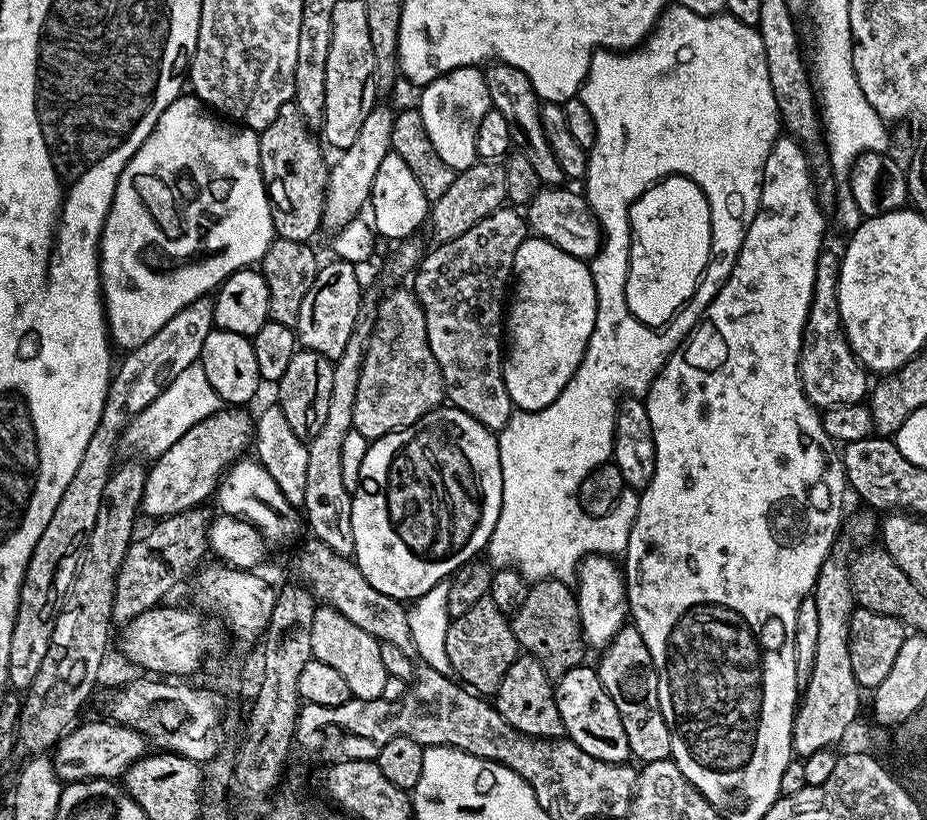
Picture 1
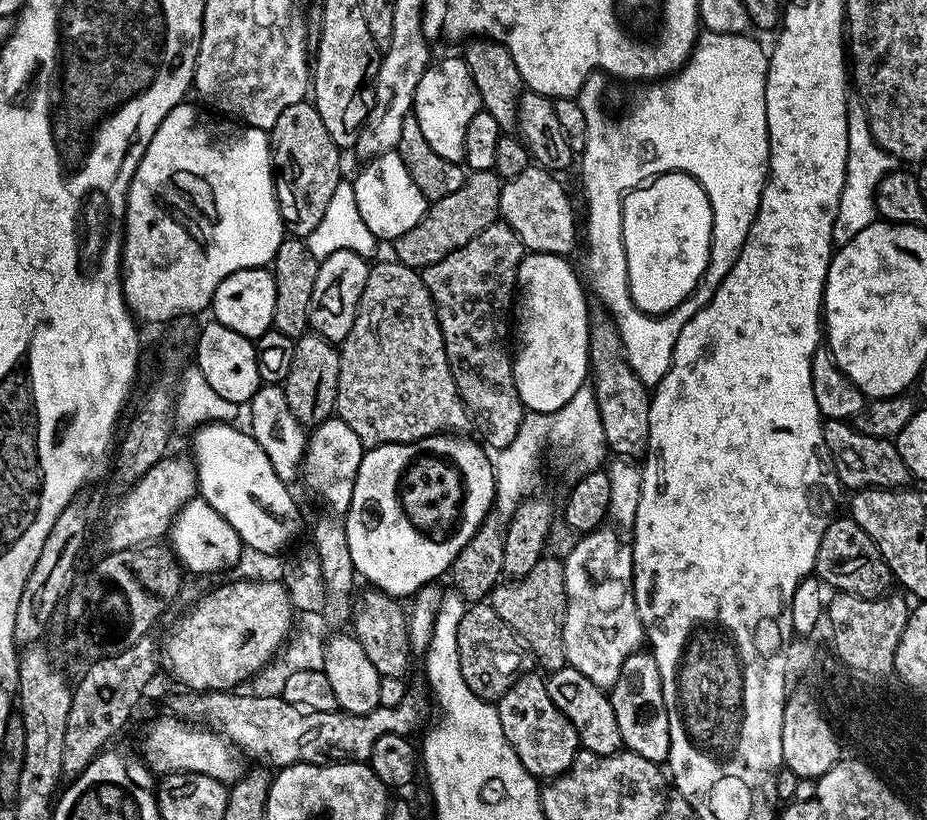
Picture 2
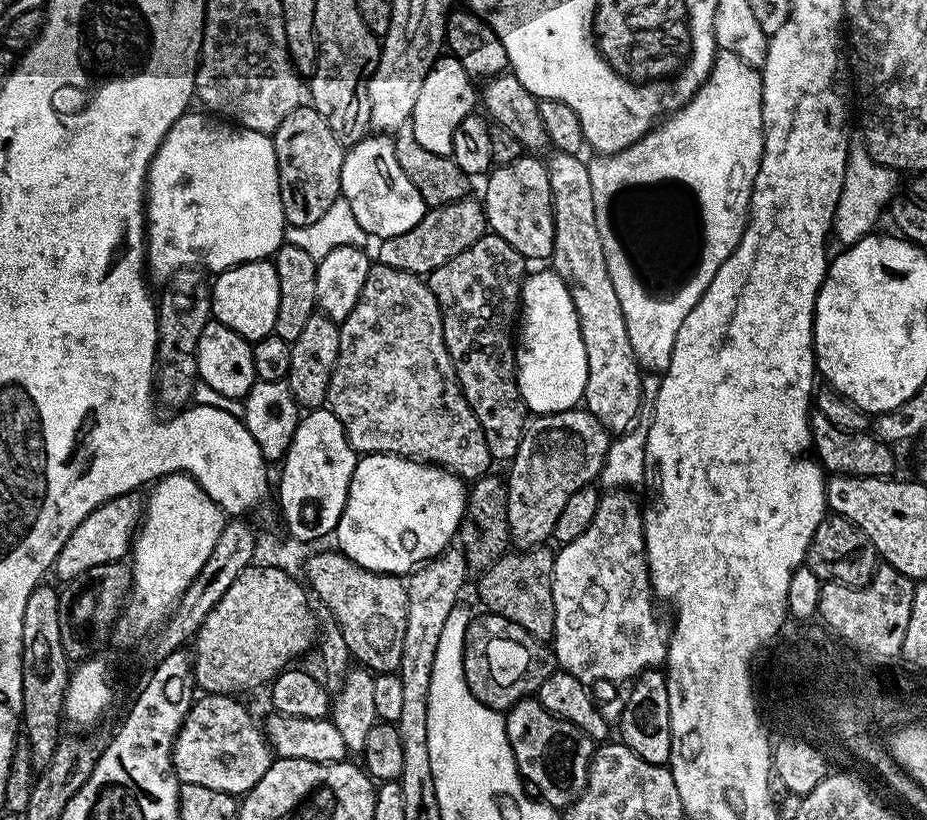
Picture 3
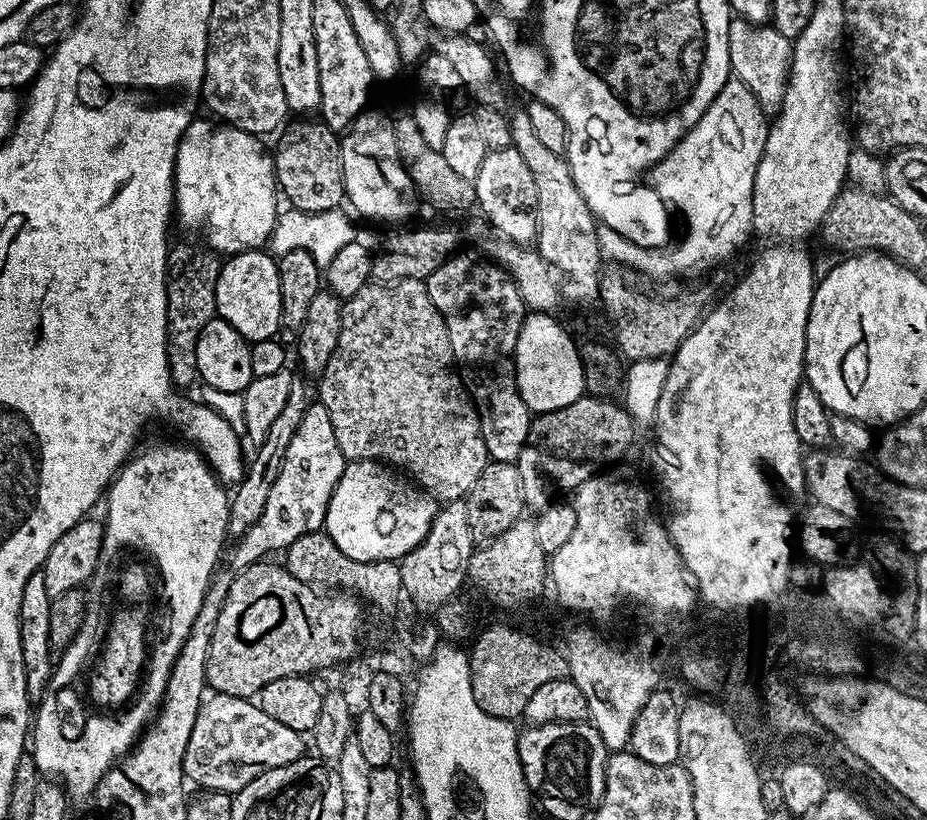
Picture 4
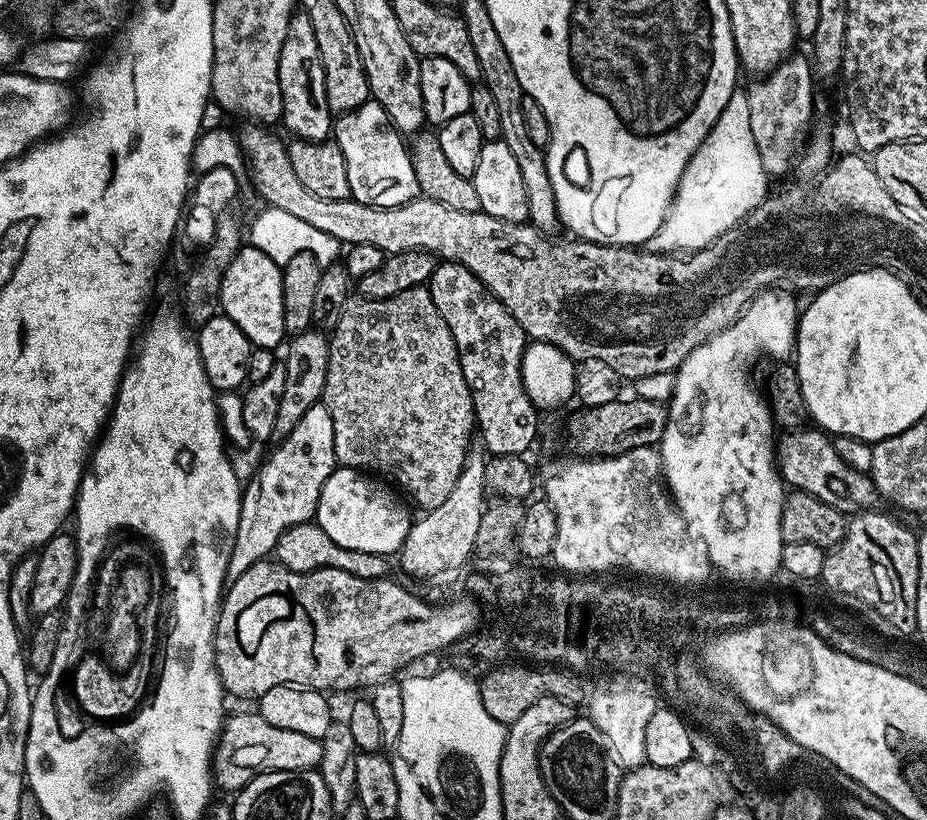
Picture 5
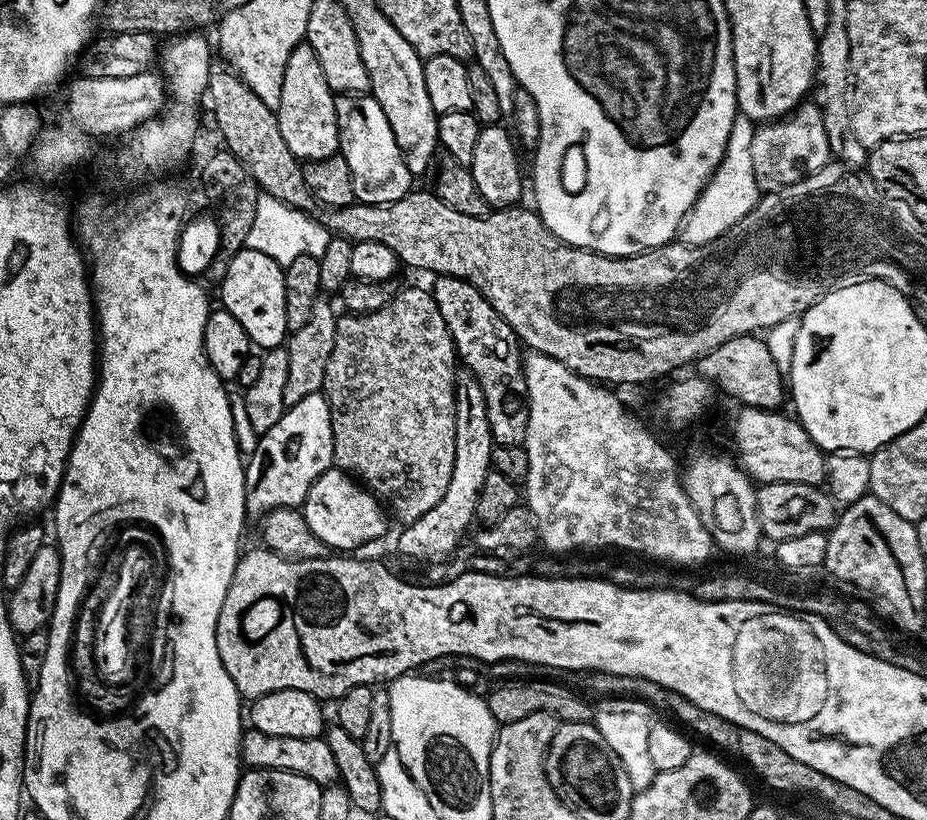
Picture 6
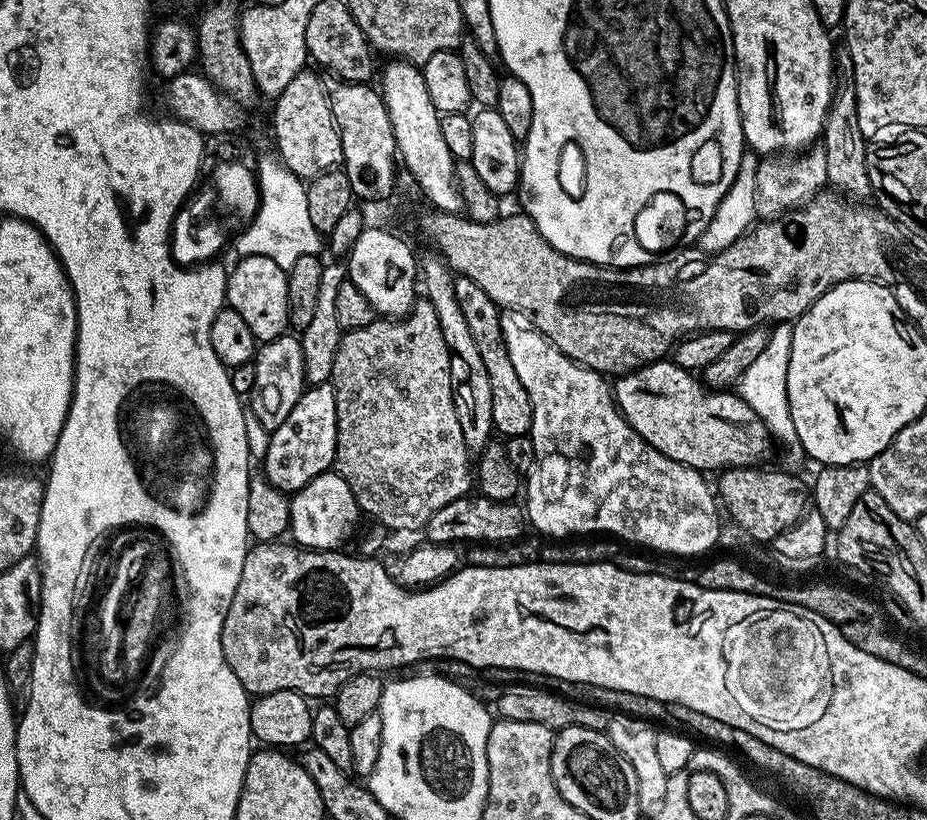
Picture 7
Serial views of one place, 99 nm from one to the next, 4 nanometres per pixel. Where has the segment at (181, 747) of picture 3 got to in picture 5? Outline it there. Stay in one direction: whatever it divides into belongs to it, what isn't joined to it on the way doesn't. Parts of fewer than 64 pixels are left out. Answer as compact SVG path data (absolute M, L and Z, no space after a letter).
M259 711L236 712L225 719L220 729L220 739L212 754L214 780L231 794L239 793L241 788L264 772L310 772L319 769L322 758L321 740L310 738L310 734L297 734L294 730L282 730L270 726Z

